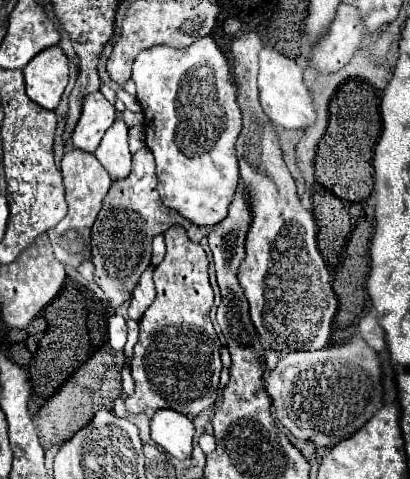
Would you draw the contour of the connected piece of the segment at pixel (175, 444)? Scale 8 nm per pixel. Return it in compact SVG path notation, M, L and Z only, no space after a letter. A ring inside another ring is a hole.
M160 409L152 417L152 439L176 459L188 459L192 455L194 423L172 409Z

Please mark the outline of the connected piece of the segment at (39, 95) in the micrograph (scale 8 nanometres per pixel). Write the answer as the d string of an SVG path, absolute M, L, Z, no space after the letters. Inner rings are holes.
M44 49L24 67L24 79L26 95L54 111L68 85L68 57L62 49Z

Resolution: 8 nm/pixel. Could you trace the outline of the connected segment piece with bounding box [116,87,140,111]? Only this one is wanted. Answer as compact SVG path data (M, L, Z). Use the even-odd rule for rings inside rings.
M116 89L116 99L120 99L124 105L126 105L126 109L130 109L130 111L140 111L140 103L132 97L132 95L128 95L124 89Z

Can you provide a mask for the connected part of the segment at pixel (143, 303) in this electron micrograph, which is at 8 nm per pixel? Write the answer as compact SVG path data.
M148 267L132 291L130 307L128 307L130 319L140 321L140 317L144 315L144 309L148 309L152 301L154 301L154 283L152 283L152 267Z

